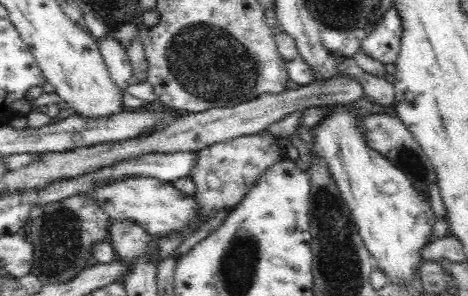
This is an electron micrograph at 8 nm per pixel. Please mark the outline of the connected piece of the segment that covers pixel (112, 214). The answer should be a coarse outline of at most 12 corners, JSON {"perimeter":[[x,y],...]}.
{"perimeter":[[140,175],[90,194],[110,221],[151,236],[182,231],[198,215],[194,196]]}

